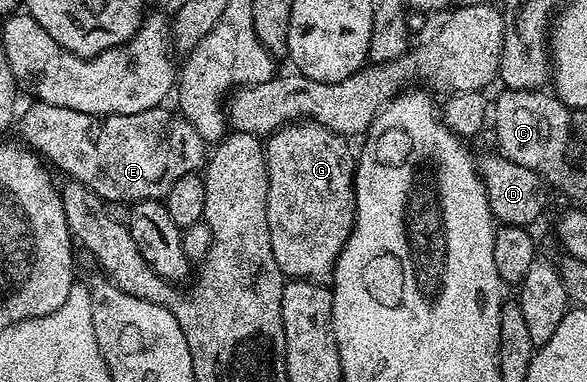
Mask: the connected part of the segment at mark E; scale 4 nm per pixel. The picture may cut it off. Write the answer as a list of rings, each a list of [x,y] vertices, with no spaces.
[[[33,102],[29,109],[22,111],[19,116],[19,124],[21,120],[21,134],[25,138],[24,143],[29,145],[36,153],[39,153],[50,165],[55,164],[70,179],[78,180],[83,186],[87,186],[96,196],[110,205],[126,204],[131,206],[139,200],[159,200],[164,201],[165,195],[171,190],[171,186],[175,186],[175,182],[179,182],[179,178],[183,178],[187,174],[197,172],[198,169],[206,163],[207,160],[207,141],[199,134],[199,130],[195,130],[195,126],[191,126],[191,122],[187,122],[185,117],[176,111],[168,112],[168,107],[152,108],[151,110],[143,110],[139,114],[119,114],[118,116],[92,116],[91,114],[83,114],[79,110],[67,110],[67,106],[51,106],[50,104],[42,104]]]

